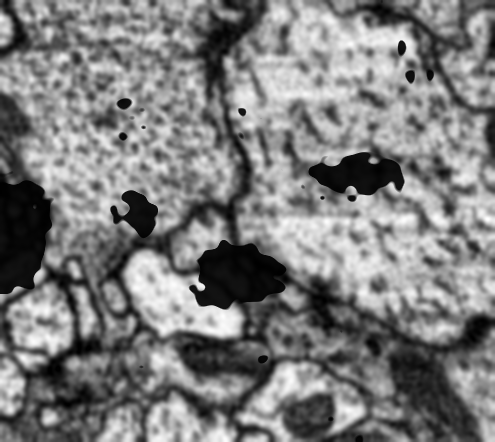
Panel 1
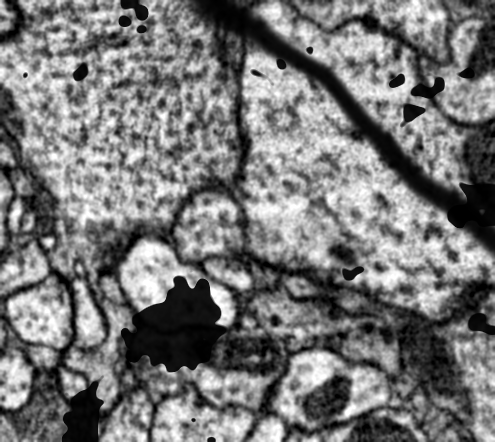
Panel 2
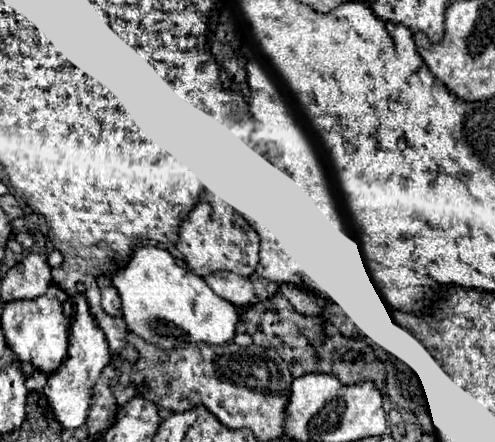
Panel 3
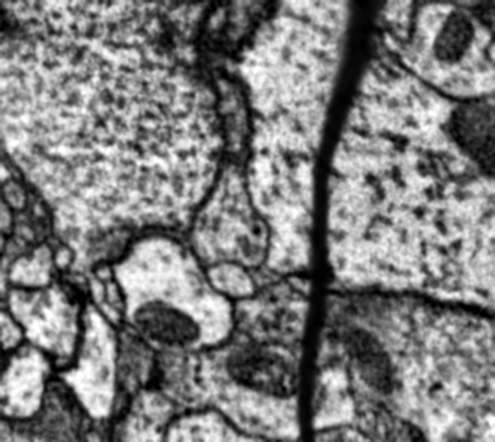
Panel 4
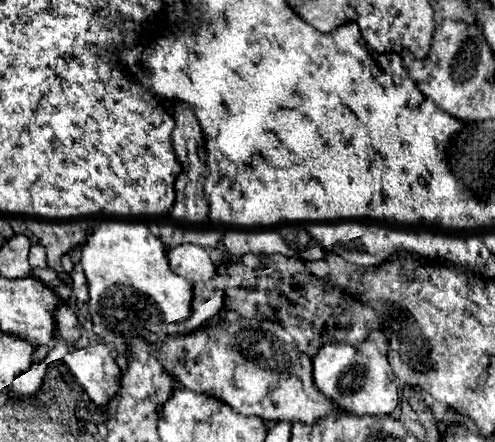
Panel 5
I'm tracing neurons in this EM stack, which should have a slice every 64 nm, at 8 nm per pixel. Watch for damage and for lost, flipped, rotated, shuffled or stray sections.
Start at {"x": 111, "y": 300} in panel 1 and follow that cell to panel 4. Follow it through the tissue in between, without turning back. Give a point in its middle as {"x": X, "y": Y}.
{"x": 115, "y": 299}

